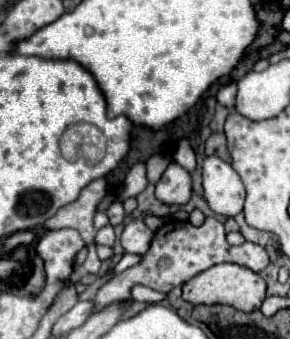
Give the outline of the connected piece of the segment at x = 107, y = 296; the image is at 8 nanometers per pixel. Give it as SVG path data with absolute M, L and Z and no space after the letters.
M207 217L201 227L193 227L189 221L169 221L161 229L155 231L151 247L143 255L139 265L133 265L127 271L111 277L97 291L97 295L93 299L93 311L101 311L115 301L131 303L131 289L135 285L145 285L145 287L169 293L175 285L183 285L189 279L193 279L195 275L199 275L201 271L205 271L213 265L219 265L219 263L235 263L235 265L249 267L249 269L259 273L269 265L269 259L267 259L267 251L261 245L255 245L249 241L245 241L239 247L229 245L225 241L223 223L213 219L213 217Z

